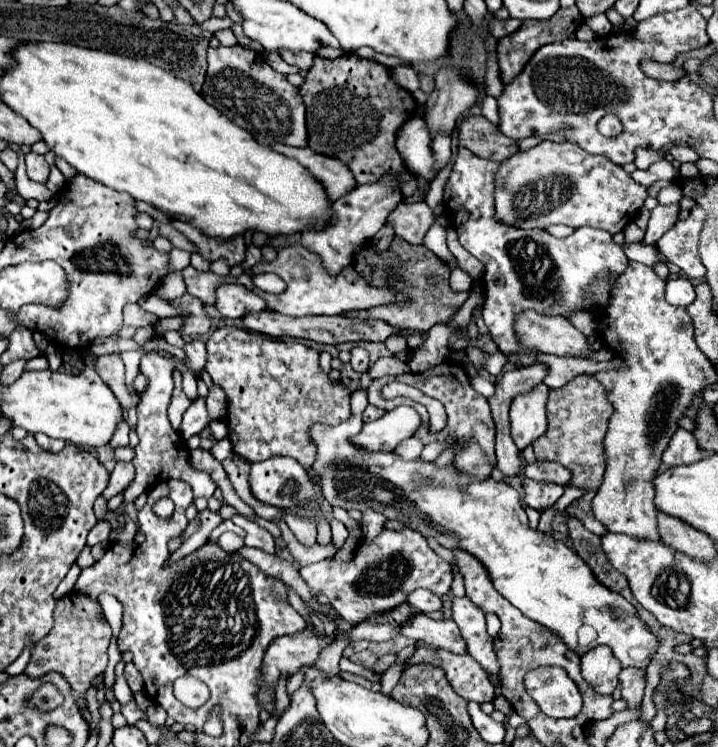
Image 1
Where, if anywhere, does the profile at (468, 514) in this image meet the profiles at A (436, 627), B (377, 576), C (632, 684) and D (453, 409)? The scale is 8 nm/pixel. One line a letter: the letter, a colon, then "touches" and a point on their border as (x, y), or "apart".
A: apart
B: touches (419, 532)
C: touches (634, 666)
D: touches (469, 472)

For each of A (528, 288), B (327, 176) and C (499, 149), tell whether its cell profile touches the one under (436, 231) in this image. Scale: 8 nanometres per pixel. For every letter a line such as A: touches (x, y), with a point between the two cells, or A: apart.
A: touches (449, 216)
B: apart
C: apart

